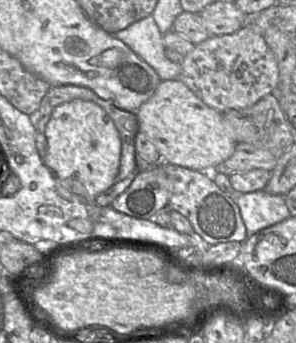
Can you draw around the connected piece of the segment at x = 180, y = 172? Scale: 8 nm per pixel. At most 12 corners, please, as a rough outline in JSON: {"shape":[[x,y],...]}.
{"shape":[[163,161],[168,208],[198,242],[244,243],[237,203],[200,171]]}

